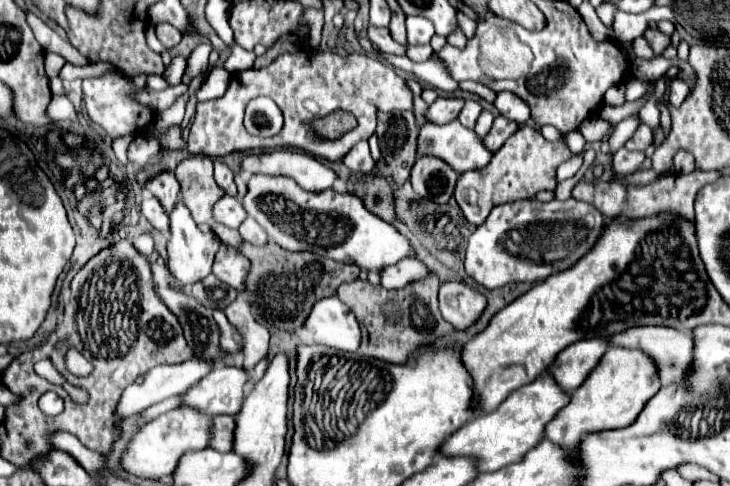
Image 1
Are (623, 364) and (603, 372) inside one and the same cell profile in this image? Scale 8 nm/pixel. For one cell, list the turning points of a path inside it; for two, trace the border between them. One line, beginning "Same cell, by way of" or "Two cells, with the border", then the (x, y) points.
Same cell, by way of (606, 368)

